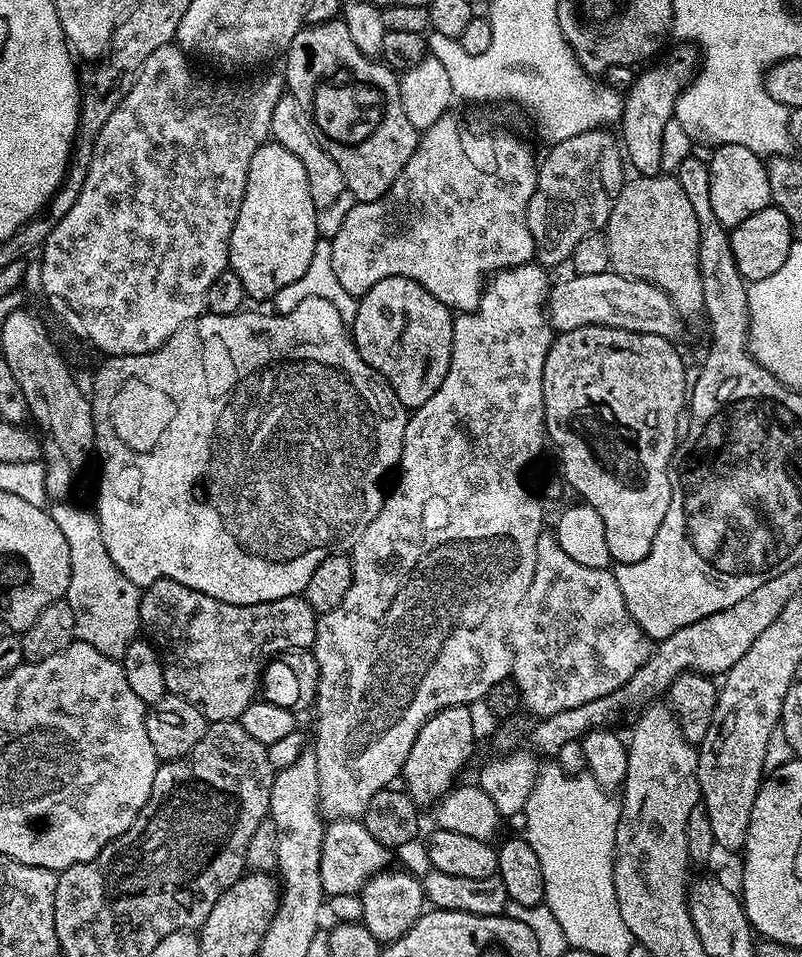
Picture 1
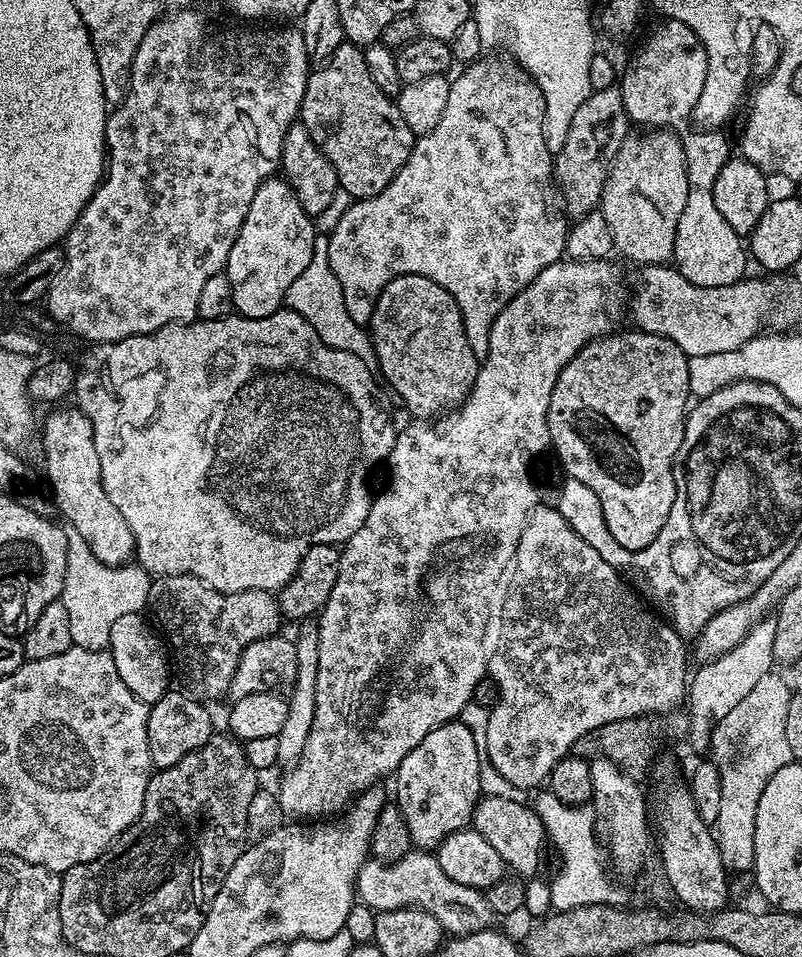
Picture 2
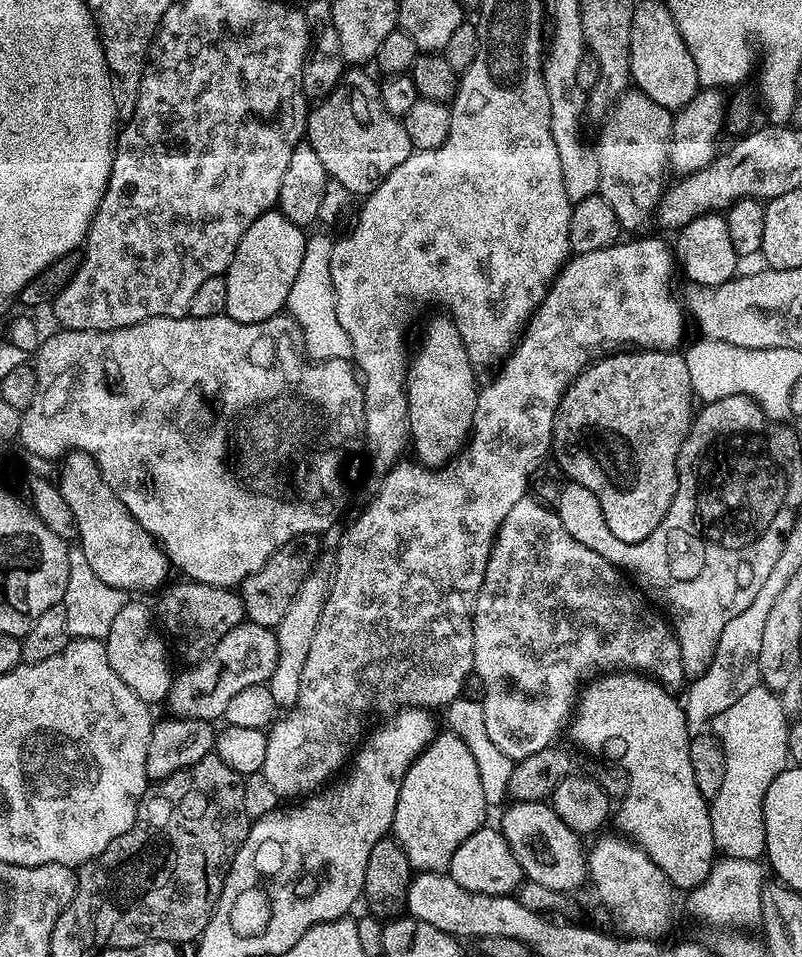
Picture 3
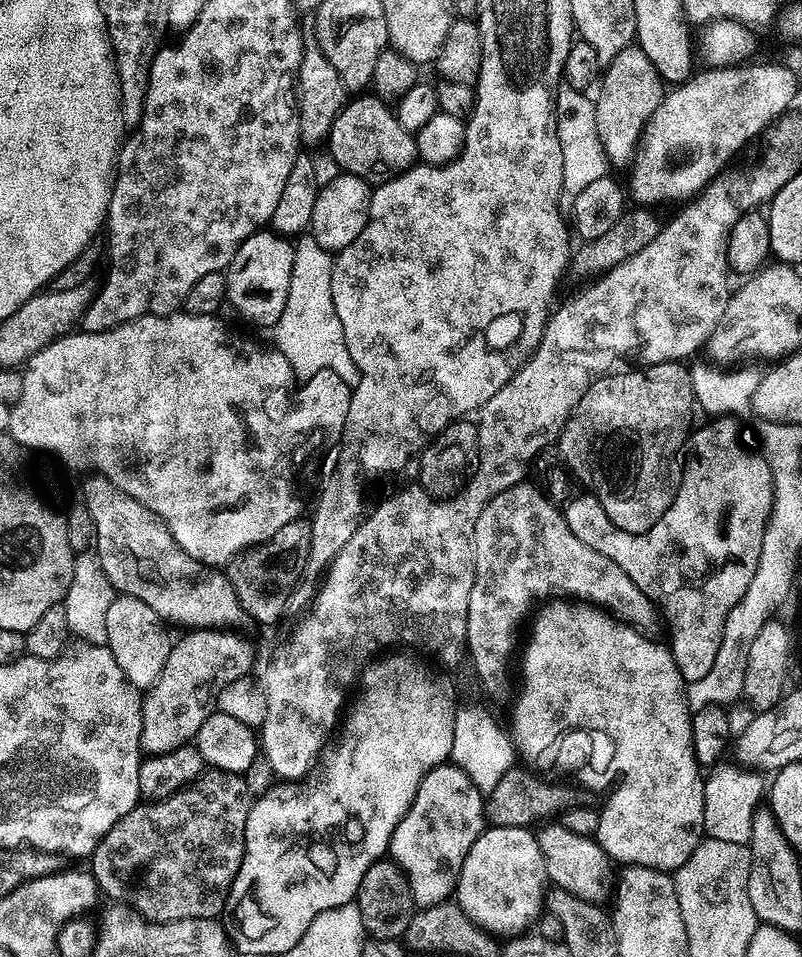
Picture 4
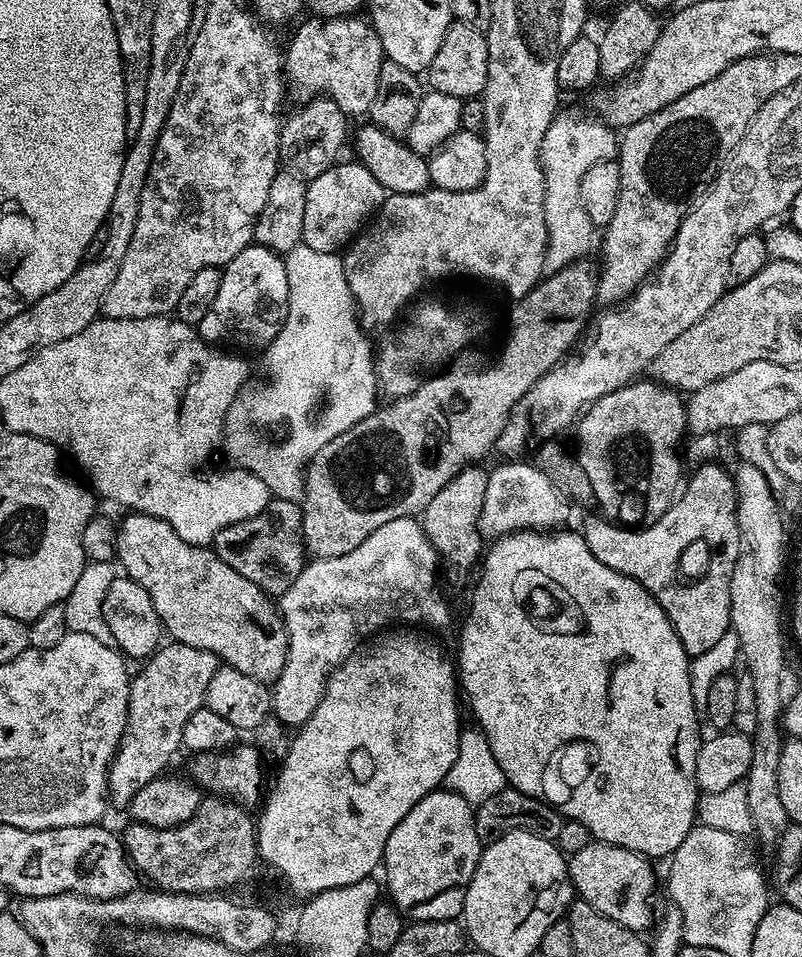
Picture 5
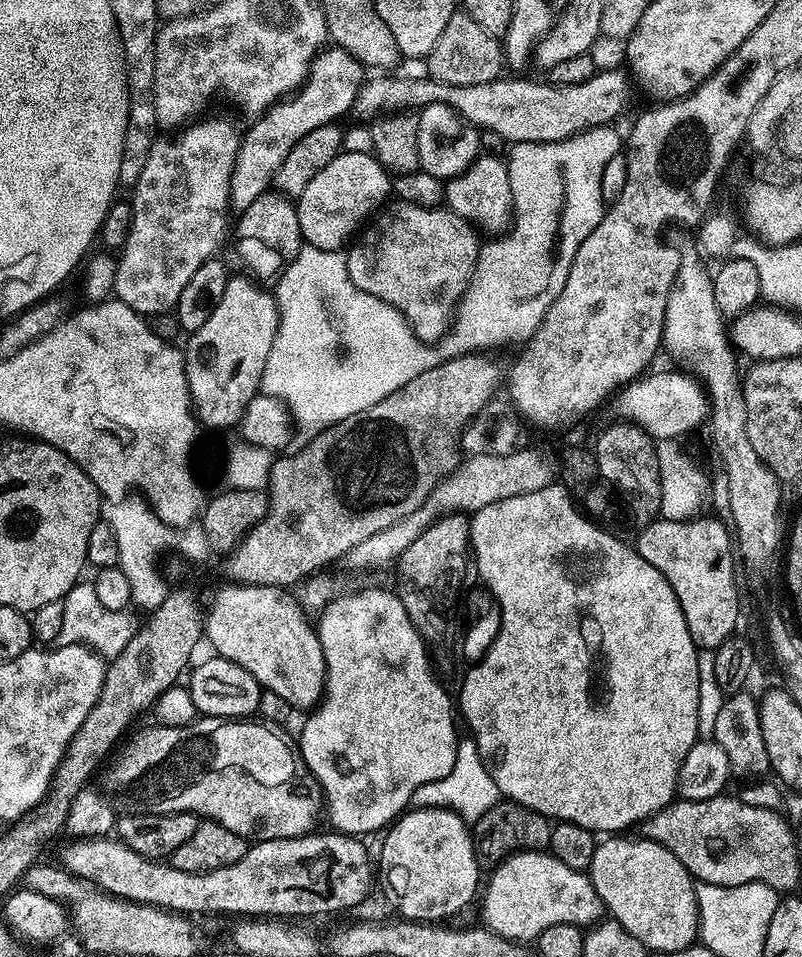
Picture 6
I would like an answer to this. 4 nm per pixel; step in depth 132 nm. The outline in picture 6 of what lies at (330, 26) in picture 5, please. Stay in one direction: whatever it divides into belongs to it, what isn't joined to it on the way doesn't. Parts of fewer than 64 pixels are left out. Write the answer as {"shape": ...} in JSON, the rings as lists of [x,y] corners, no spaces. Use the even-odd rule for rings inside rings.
{"shape":[[[328,46],[317,52],[312,59],[312,65],[308,67],[308,76],[305,77],[304,83],[291,94],[276,101],[265,112],[259,113],[253,119],[256,121],[248,129],[246,127],[243,129],[240,150],[230,182],[231,207],[236,210],[243,210],[246,206],[250,206],[250,202],[254,202],[254,198],[258,198],[264,192],[269,191],[273,187],[282,162],[286,162],[286,154],[290,154],[290,150],[294,150],[294,146],[302,137],[310,134],[310,130],[318,130],[318,126],[336,124],[339,121],[339,116],[346,115],[348,111],[351,113],[355,109],[356,99],[365,79],[366,69],[364,65],[360,64],[346,50]]]}

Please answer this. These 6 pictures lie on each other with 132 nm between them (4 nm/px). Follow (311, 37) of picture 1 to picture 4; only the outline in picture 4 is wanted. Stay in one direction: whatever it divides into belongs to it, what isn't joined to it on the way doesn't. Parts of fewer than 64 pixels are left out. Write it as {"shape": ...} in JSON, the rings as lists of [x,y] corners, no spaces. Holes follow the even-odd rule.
{"shape":[[[360,94],[349,99],[344,108],[334,118],[334,126],[330,130],[326,141],[327,151],[334,156],[338,166],[347,175],[361,176],[369,185],[383,184],[385,180],[391,180],[393,176],[400,176],[407,168],[417,163],[416,138],[413,133],[407,132],[398,122],[395,111],[385,101],[380,100],[375,94]]]}

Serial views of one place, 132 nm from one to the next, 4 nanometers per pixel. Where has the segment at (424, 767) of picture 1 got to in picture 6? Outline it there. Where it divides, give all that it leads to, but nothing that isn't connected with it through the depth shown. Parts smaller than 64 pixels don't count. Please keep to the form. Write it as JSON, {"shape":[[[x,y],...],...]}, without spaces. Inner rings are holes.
{"shape":[[[413,807],[405,811],[383,836],[380,864],[378,860],[378,884],[384,887],[385,898],[400,911],[397,913],[403,919],[444,922],[447,921],[447,916],[462,911],[472,899],[472,903],[477,899],[478,889],[482,884],[482,865],[474,854],[469,825],[457,812],[446,808]]]}

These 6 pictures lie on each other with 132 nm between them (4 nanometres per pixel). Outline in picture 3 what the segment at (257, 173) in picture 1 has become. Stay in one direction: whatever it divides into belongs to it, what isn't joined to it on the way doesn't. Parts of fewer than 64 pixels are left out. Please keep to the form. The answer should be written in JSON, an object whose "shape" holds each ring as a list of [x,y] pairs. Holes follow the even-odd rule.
{"shape":[[[278,210],[254,218],[250,230],[242,234],[242,242],[238,242],[226,273],[225,313],[243,324],[261,324],[271,316],[281,315],[288,303],[290,286],[294,286],[294,278],[302,267],[307,241],[305,229],[290,222]]]}

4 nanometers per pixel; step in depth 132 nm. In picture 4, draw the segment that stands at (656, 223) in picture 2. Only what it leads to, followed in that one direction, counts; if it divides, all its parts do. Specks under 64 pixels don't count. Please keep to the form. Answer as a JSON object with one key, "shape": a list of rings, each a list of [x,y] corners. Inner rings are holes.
{"shape":[[[633,42],[621,50],[615,58],[607,61],[598,81],[599,88],[600,97],[597,95],[594,100],[598,138],[602,138],[602,146],[613,165],[631,165],[640,134],[654,114],[654,110],[658,110],[665,95],[665,85],[658,70],[640,49],[640,45]]]}

